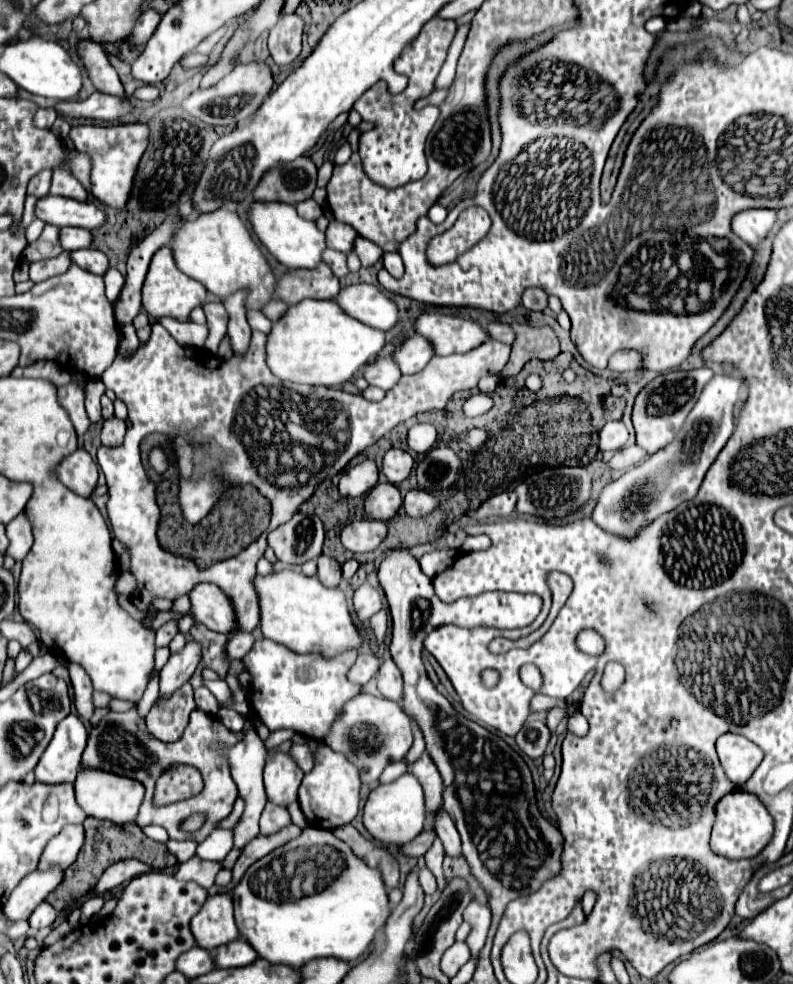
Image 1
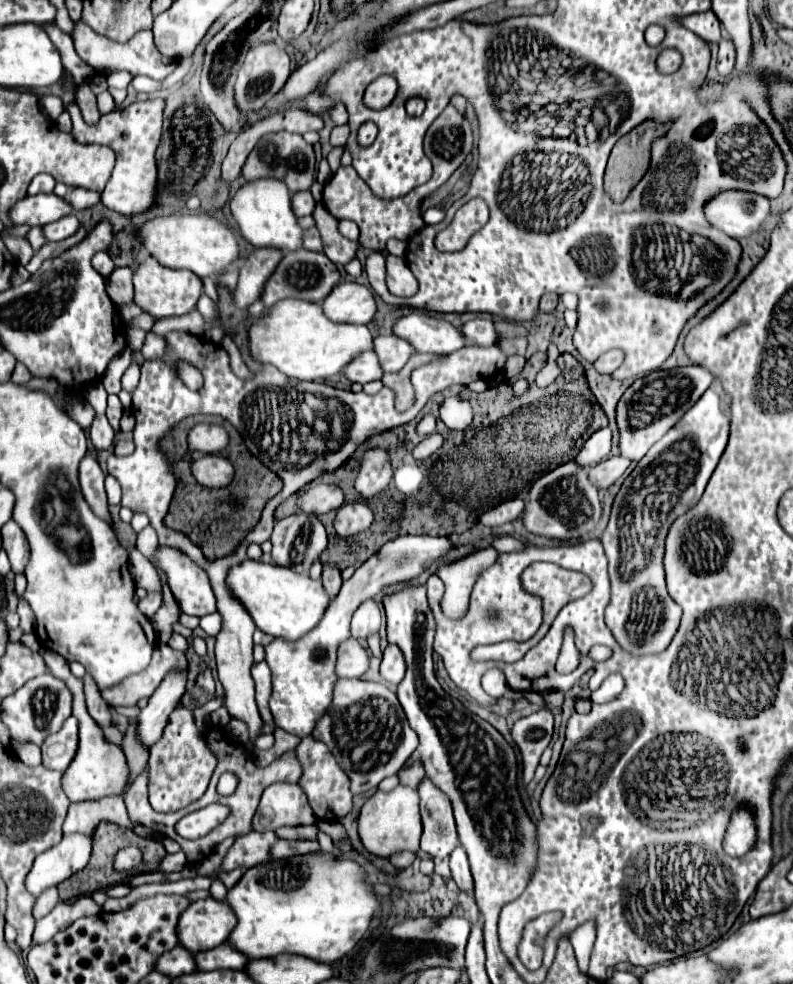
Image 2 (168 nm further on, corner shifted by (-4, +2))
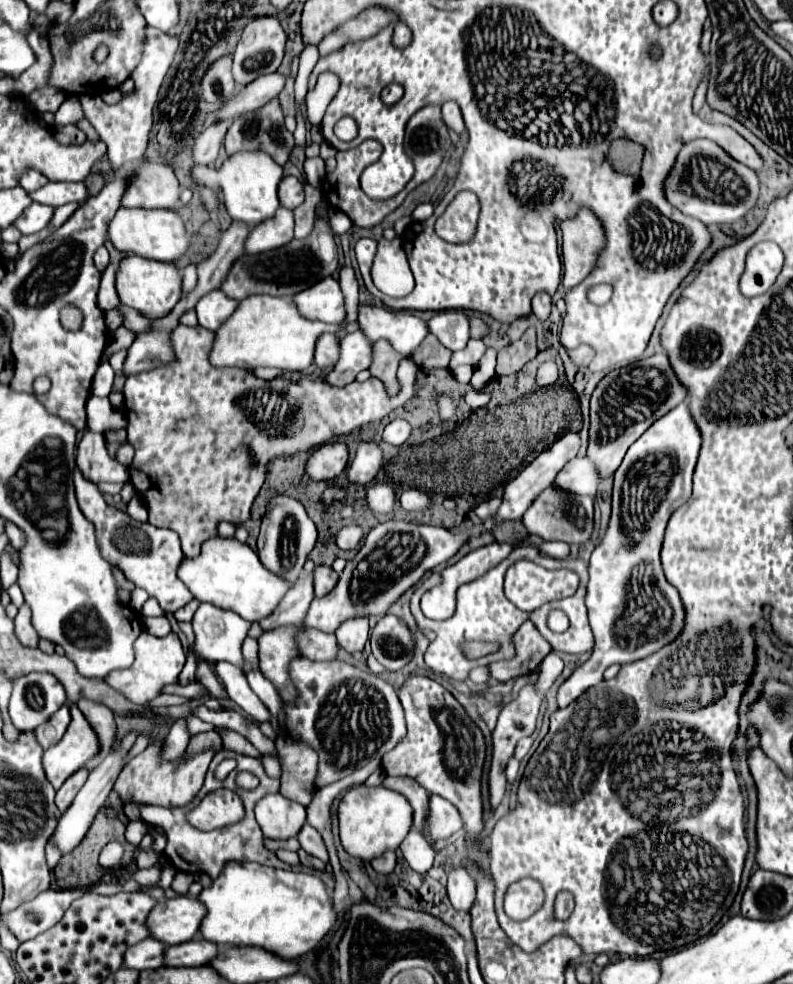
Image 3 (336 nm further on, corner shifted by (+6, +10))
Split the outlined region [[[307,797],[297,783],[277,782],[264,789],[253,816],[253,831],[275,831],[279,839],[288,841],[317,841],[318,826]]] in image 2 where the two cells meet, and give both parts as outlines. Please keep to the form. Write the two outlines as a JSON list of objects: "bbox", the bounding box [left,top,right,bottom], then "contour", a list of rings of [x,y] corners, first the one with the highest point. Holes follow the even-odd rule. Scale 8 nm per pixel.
[{"bbox":[253,782,316,831],"contour":[[[277,782],[262,793],[253,816],[253,831],[275,831],[286,826],[316,825],[316,822],[299,784]]]},{"bbox":[275,825,318,841],"contour":[[[301,825],[295,827],[286,826],[283,829],[275,830],[275,833],[279,836],[279,839],[288,841],[317,841],[318,831],[317,825]]]}]

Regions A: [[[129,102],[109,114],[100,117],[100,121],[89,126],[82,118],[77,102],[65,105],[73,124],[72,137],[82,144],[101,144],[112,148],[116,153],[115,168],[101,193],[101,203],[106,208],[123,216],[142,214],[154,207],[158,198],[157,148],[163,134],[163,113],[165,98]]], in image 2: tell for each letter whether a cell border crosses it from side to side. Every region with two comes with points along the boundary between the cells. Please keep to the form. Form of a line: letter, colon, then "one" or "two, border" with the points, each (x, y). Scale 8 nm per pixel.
A: one

